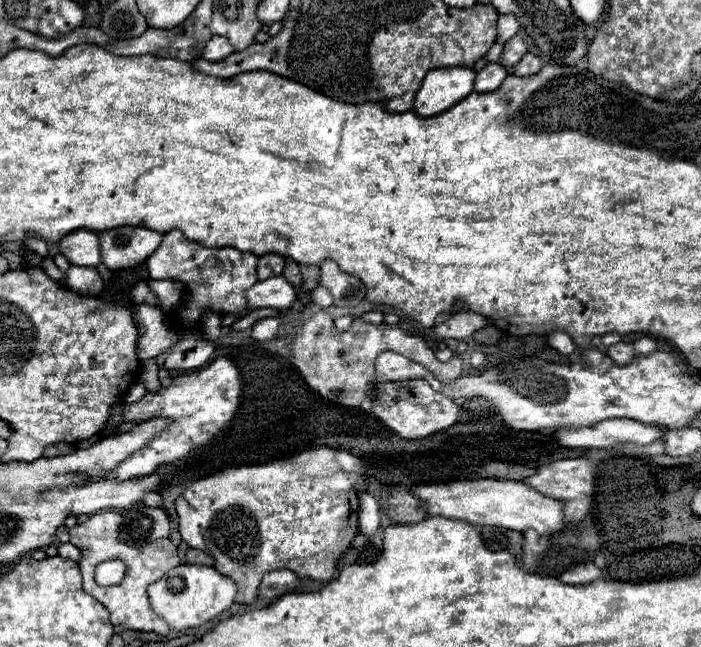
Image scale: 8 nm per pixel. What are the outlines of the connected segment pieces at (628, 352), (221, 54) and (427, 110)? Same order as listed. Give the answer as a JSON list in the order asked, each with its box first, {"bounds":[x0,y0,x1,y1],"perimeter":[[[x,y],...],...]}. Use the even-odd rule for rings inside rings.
[{"bounds":[607,341,635,365],"perimeter":[[[619,341],[619,343],[611,345],[611,347],[607,347],[607,355],[609,355],[617,365],[627,365],[627,363],[635,357],[633,345],[627,343],[627,341]]]},{"bounds":[203,35,235,61],"perimeter":[[[213,35],[211,41],[205,45],[203,49],[203,59],[205,61],[221,61],[225,57],[229,57],[235,49],[231,47],[231,43],[225,39],[225,37],[219,37],[219,35]]]},{"bounds":[413,67,475,117],"perimeter":[[[469,67],[431,69],[415,95],[413,111],[421,117],[439,115],[473,93],[473,83],[475,71]]]}]

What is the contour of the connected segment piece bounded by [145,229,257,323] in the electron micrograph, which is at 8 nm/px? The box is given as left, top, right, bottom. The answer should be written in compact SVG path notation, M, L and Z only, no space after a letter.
M179 229L163 235L161 245L151 253L151 259L147 259L145 265L153 279L175 279L185 285L185 299L175 311L177 319L183 323L197 323L203 309L215 313L241 313L247 307L247 289L257 283L257 257L253 253L242 253L233 247L203 247L189 241Z

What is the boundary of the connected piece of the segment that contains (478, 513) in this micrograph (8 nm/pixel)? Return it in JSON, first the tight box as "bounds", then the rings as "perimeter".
{"bounds":[411,479,567,535],"perimeter":[[[475,479],[475,481],[423,485],[423,487],[413,487],[411,491],[427,503],[429,515],[459,519],[477,527],[503,527],[519,533],[533,529],[539,535],[553,535],[567,527],[567,521],[563,515],[563,501],[545,497],[533,487],[527,487],[523,481]]]}

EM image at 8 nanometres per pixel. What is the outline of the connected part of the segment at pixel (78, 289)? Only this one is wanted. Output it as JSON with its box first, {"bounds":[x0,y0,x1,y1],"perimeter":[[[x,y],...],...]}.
{"bounds":[63,267,103,295],"perimeter":[[[69,267],[63,283],[67,289],[79,295],[99,295],[103,291],[103,279],[93,267]]]}

